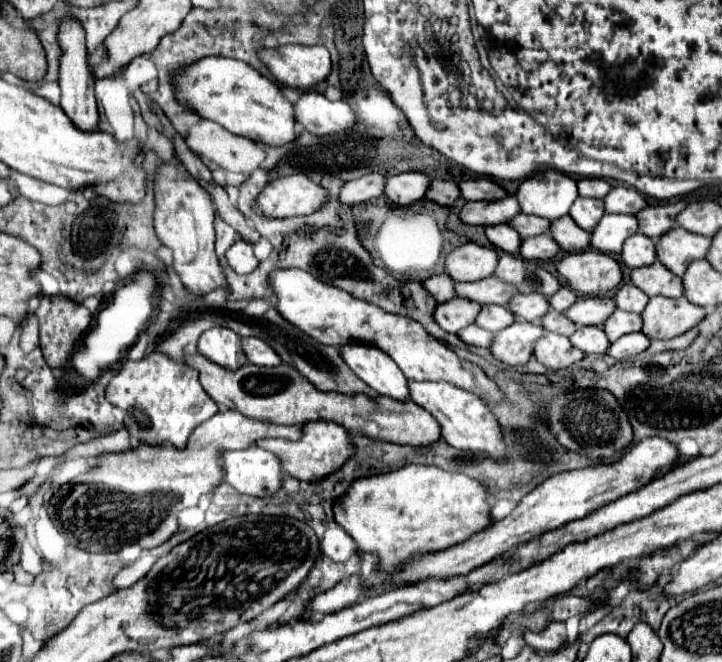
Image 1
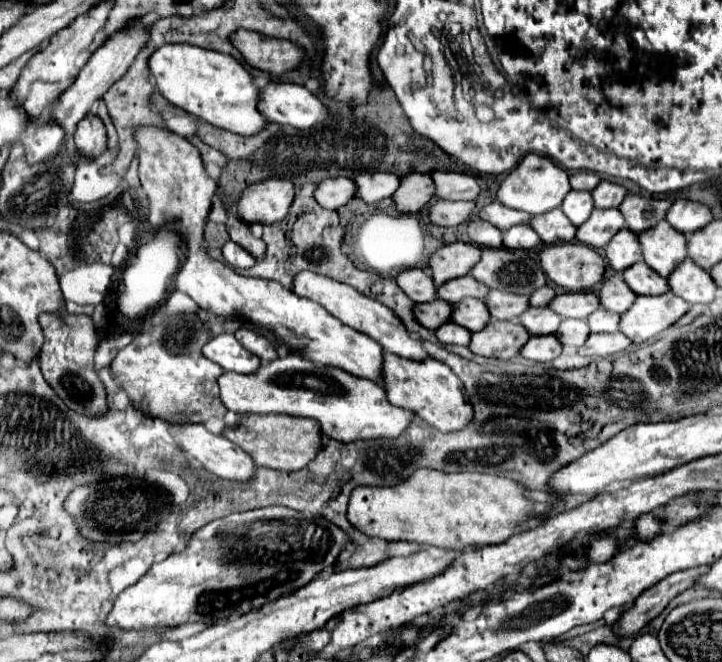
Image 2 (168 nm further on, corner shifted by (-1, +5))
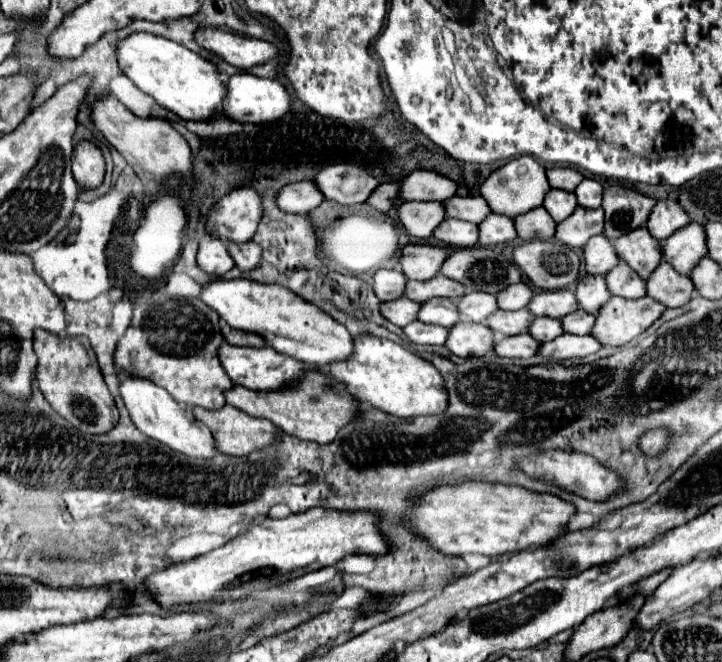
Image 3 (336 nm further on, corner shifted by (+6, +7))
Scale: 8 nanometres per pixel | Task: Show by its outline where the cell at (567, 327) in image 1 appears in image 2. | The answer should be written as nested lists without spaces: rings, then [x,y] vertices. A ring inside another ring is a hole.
[[[529,308],[527,314],[521,314],[517,318],[533,336],[541,336],[541,334],[555,334],[555,330],[559,328],[561,320],[559,316],[549,310],[549,308]]]

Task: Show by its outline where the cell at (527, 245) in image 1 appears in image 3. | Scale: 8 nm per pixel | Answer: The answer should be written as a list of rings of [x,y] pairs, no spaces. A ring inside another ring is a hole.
[[[492,212],[480,222],[478,234],[480,234],[480,238],[478,238],[480,246],[502,244],[502,242],[510,242],[516,238],[516,228],[512,224],[512,218]]]

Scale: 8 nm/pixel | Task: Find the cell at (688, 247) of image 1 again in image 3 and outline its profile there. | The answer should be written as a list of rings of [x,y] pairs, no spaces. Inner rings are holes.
[[[646,226],[636,228],[636,232],[628,232],[628,236],[620,236],[614,240],[614,250],[620,260],[624,260],[642,280],[652,274],[652,268],[660,264],[662,250],[648,234]]]

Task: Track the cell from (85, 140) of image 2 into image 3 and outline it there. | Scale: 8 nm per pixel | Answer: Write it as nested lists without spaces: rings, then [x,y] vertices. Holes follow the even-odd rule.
[[[78,142],[72,154],[72,174],[82,190],[94,190],[104,180],[104,158],[96,144]]]

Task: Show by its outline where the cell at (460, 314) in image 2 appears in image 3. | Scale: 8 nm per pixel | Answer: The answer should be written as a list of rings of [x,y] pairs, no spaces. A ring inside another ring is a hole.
[[[426,300],[424,304],[420,304],[420,312],[418,318],[424,324],[436,324],[436,326],[444,326],[444,328],[452,328],[452,324],[456,324],[460,318],[460,314],[456,312],[456,306],[452,304],[452,300]]]

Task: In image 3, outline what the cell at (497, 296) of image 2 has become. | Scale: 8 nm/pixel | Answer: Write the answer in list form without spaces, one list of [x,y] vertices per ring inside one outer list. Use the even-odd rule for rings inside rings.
[[[470,292],[464,294],[458,302],[456,302],[458,312],[462,314],[462,318],[470,320],[470,322],[484,322],[492,312],[496,312],[496,296],[494,294],[486,294],[486,292]]]

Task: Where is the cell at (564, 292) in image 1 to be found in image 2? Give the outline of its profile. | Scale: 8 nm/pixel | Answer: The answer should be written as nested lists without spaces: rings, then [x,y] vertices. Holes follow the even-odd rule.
[[[543,286],[535,290],[535,294],[531,294],[531,306],[549,306],[547,302],[551,302],[553,298],[555,298],[555,290],[549,286]]]

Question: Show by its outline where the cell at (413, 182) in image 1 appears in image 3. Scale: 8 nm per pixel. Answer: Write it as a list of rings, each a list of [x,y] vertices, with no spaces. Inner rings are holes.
[[[332,164],[316,174],[314,184],[324,194],[324,198],[350,206],[366,202],[366,198],[378,186],[378,180],[364,168],[352,164]]]

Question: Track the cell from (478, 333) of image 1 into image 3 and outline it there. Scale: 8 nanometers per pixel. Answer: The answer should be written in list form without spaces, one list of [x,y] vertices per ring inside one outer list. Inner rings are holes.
[[[412,322],[404,326],[402,332],[412,344],[444,344],[444,340],[448,338],[446,328],[432,326],[432,324],[420,324],[420,322]]]

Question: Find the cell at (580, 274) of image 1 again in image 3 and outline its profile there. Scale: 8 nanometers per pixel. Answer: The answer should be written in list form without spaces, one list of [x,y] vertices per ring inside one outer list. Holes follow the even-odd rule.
[[[532,240],[514,248],[514,264],[540,290],[560,290],[574,284],[580,270],[578,254],[558,242]]]

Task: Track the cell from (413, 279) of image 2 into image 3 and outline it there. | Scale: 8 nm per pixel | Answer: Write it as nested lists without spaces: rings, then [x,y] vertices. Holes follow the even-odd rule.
[[[376,270],[374,274],[374,294],[378,296],[378,300],[386,302],[386,300],[396,300],[404,294],[404,284],[406,284],[406,278],[400,270]]]

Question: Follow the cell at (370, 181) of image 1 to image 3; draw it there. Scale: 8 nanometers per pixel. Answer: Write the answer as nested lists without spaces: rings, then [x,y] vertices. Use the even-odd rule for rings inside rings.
[[[296,182],[296,184],[286,184],[278,192],[276,206],[282,212],[308,214],[322,200],[324,200],[324,196],[320,196],[320,192],[316,192],[316,186],[312,182]]]

